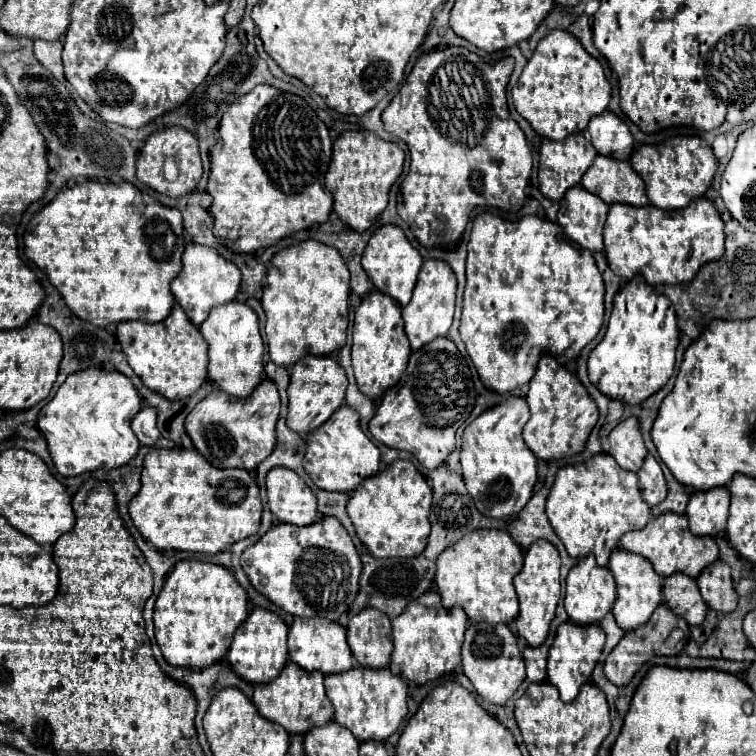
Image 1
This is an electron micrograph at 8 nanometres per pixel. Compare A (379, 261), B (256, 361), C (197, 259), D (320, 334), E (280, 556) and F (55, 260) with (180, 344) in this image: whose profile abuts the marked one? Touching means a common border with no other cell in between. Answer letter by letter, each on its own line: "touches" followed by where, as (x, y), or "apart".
A: apart
B: touches (207, 350)
C: touches (186, 314)
D: apart
E: apart
F: touches (148, 322)

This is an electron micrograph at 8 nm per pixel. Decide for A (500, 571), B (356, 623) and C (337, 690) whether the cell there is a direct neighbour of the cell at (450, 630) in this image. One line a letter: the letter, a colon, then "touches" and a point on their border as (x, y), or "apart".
A: touches (451, 606)
B: touches (392, 642)
C: touches (397, 674)

